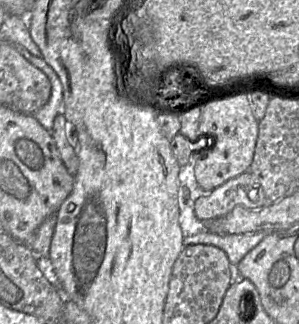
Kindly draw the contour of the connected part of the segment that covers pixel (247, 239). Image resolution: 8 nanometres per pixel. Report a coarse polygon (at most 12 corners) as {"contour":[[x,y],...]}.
{"contour":[[269,232],[186,234],[184,246],[222,249],[236,267]]}

